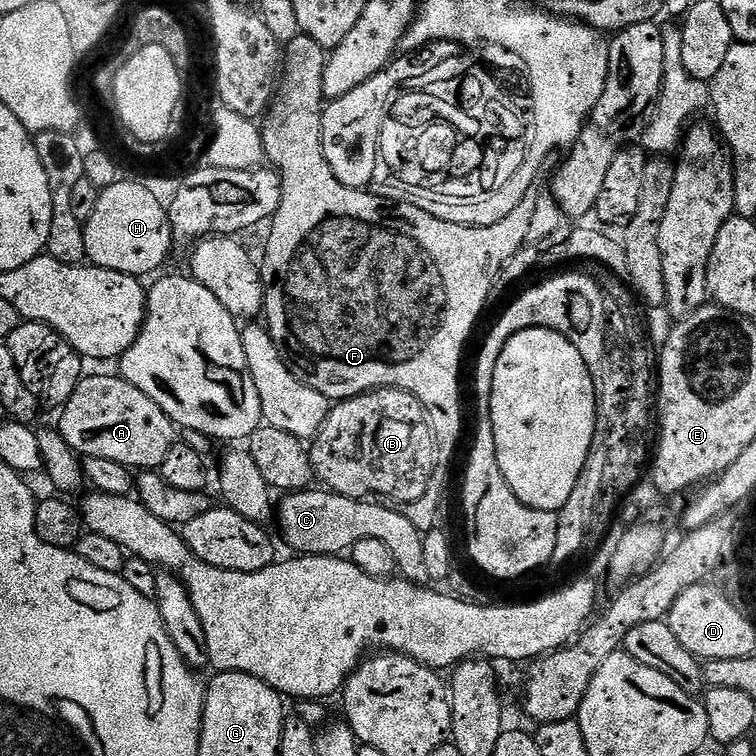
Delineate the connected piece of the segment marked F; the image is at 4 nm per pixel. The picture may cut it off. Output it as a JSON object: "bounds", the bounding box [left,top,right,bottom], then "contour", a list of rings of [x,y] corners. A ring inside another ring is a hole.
{"bounds":[259,34,542,453],"contour":[[[301,34],[294,38],[282,52],[282,75],[278,81],[277,91],[262,124],[267,130],[262,131],[262,142],[264,143],[264,155],[267,163],[280,174],[280,185],[282,186],[282,202],[278,210],[272,215],[268,232],[268,245],[264,248],[264,264],[259,265],[260,281],[264,284],[264,312],[266,327],[274,342],[284,353],[284,361],[288,369],[297,376],[303,384],[318,390],[330,402],[349,400],[355,396],[363,396],[364,393],[377,388],[401,388],[404,392],[414,394],[418,402],[422,402],[424,411],[427,412],[433,433],[438,434],[438,448],[441,453],[452,452],[456,443],[460,440],[460,359],[464,356],[464,347],[484,312],[484,303],[488,295],[493,295],[496,275],[518,254],[518,250],[529,243],[530,222],[534,219],[536,205],[542,199],[539,187],[532,187],[524,195],[522,202],[510,210],[494,226],[482,226],[471,228],[465,224],[454,222],[442,222],[432,215],[426,214],[426,210],[418,210],[415,202],[407,204],[404,198],[398,200],[387,200],[377,196],[371,190],[357,190],[347,188],[338,178],[334,178],[334,170],[326,162],[326,154],[322,150],[322,118],[326,107],[324,100],[324,72],[326,73],[326,50],[314,42],[314,38]]]}

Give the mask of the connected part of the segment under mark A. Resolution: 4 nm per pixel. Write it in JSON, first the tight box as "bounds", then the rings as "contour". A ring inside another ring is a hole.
{"bounds":[58,375,177,470],"contour":[[[119,375],[92,376],[84,379],[70,394],[59,413],[58,430],[62,438],[81,458],[110,458],[133,470],[156,470],[170,454],[172,445],[177,443],[177,425],[172,419],[142,390]]]}

